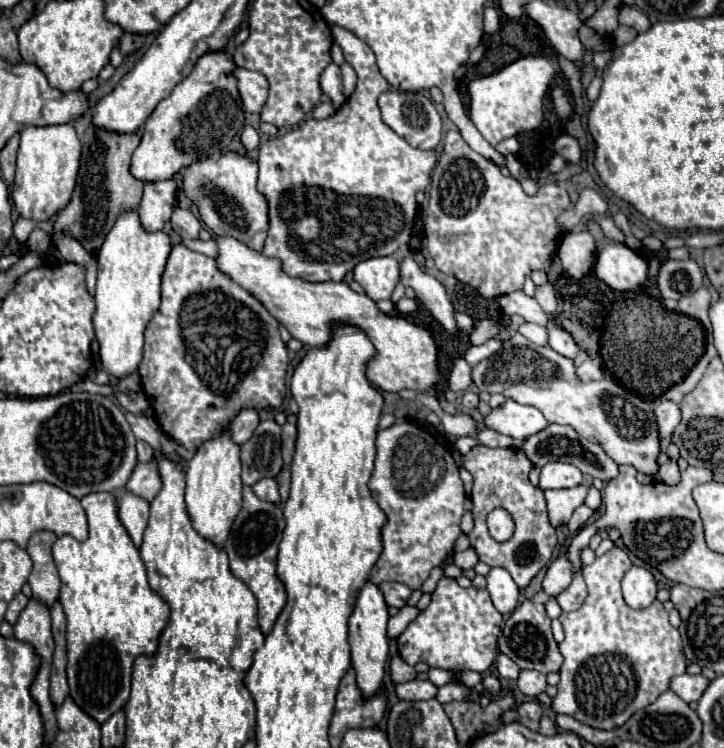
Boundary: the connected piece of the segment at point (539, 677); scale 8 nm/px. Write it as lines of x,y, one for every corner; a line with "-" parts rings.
522,670
518,676
518,688
528,698
536,698
538,694
546,692
546,674
540,674
536,670

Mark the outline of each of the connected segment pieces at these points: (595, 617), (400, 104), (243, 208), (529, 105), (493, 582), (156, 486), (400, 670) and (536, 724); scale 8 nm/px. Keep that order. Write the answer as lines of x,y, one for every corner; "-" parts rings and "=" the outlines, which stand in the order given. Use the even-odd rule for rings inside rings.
614,546
610,552
598,556
590,566
584,568
584,580
588,586
588,596
584,604
574,612
560,614
564,626
564,642
560,652
564,656
562,682
558,684
558,694
554,696
552,708
558,714
570,714
576,720
602,730
612,730
622,726
636,710
650,706
662,692
670,688
670,680
686,672
686,658
682,652
682,638
678,628
668,620
668,612
660,600
654,600
648,608
630,608
620,590
620,580
626,572
626,550
=
386,90
378,98
378,106
382,110
382,120
398,134
402,136
410,146
420,150
434,150
442,138
442,120
432,104
430,98
426,98
422,92
396,92
=
228,152
218,160
204,160
188,166
184,172
184,192
192,198
202,214
202,222
216,236
234,236
252,250
262,250
268,232
268,204
256,190
258,166
248,156
=
524,56
496,74
472,80
468,84
470,120
492,146
520,132
538,128
542,122
542,100
554,76
556,68
552,66
550,60
540,56
=
496,566
488,572
486,580
488,580
488,592
492,596
492,602
494,602
496,610
502,612
502,614
512,612
516,608
520,590
518,590
516,582
512,580
512,576
508,574
508,570
=
138,462
134,474
130,476
130,480
126,484
126,490
144,498
146,502
152,502
154,496
160,492
160,476
158,476
156,464
154,462
150,462
150,464
=
394,656
392,662
390,662
390,676
396,684
402,684
402,682
410,682
416,678
416,670
414,666
406,664
400,656
=
538,700
522,702
522,704
518,706
518,714
520,714
520,722
524,722
524,726
528,726
530,730
538,730
538,728
540,728
542,706
540,706

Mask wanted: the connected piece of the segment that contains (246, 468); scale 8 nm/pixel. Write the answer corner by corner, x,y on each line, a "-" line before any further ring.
262,420
252,438
242,444
242,482
252,486
260,478
276,476
282,470
280,426
274,420

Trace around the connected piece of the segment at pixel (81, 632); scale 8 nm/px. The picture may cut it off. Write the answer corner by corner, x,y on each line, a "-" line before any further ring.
86,494
82,506
88,514
88,540
78,542
76,538
60,536
52,544
52,556
62,580
60,604
68,624
66,672
70,696
86,714
102,724
126,704
132,662
140,654
156,652
156,642
168,622
170,608
148,584
138,548
118,518
116,494

